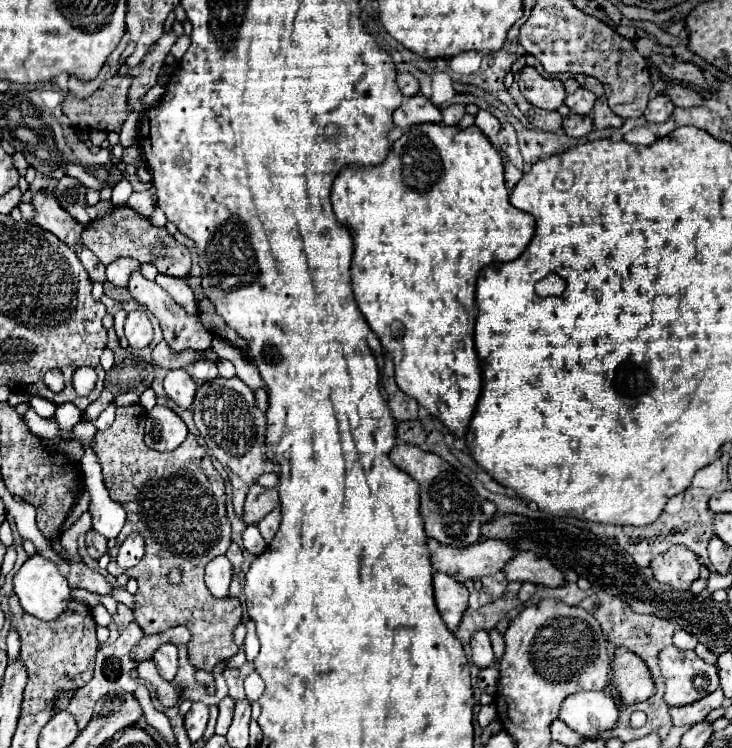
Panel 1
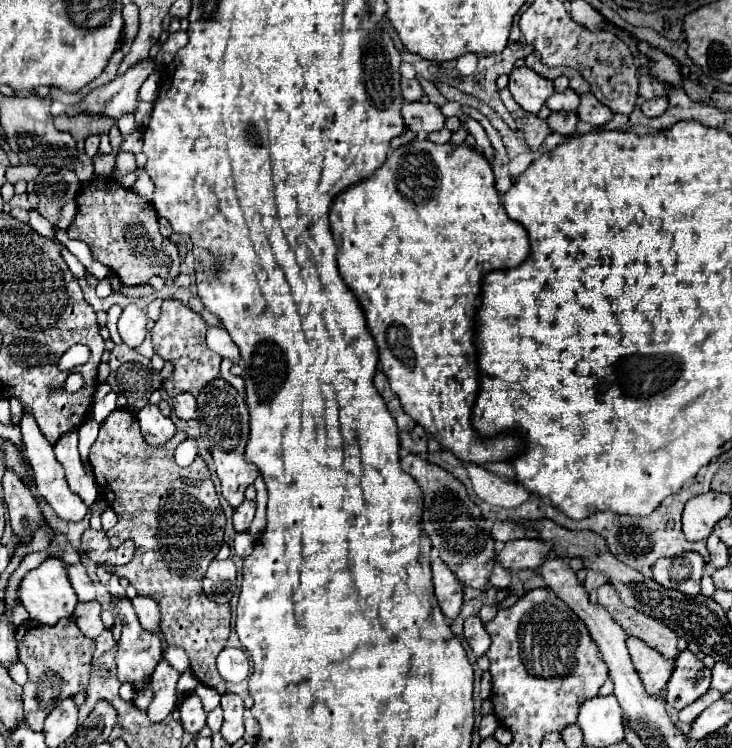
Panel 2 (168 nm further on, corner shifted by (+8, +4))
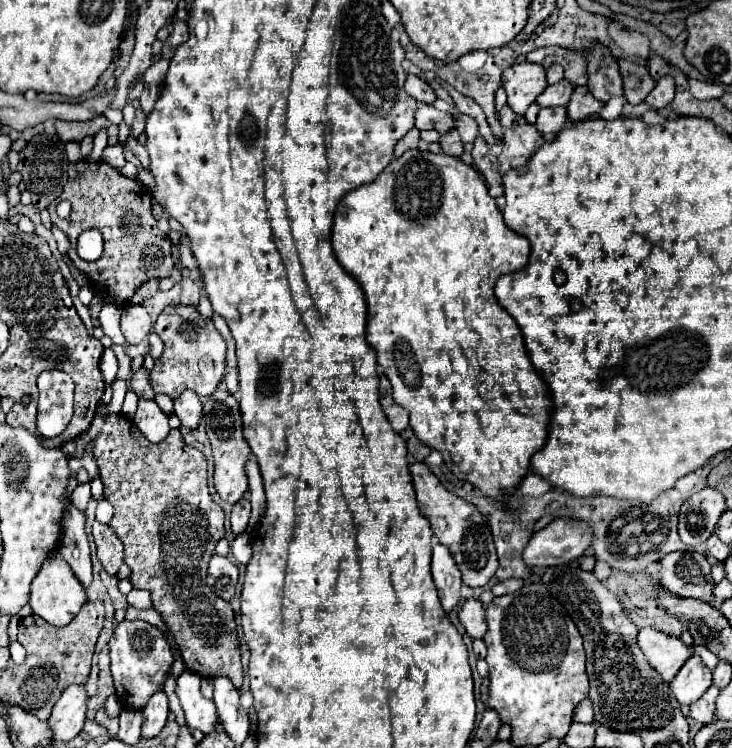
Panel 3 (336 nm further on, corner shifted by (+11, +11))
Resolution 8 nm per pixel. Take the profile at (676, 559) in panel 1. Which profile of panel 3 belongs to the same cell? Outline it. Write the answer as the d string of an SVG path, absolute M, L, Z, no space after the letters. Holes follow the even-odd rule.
M673 551L661 561L659 585L679 597L697 597L701 601L711 601L711 565L701 553L693 551Z

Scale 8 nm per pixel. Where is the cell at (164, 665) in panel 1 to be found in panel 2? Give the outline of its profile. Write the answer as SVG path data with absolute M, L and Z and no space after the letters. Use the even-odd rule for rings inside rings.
M162 660L156 666L156 672L152 674L154 698L152 698L152 704L146 710L150 722L154 722L154 724L162 722L176 708L176 702L178 702L178 694L176 694L178 678L180 678L180 672L174 670L166 660Z

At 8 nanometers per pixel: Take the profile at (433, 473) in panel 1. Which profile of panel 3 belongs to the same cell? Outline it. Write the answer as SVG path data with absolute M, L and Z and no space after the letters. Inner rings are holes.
M415 461L409 465L409 471L413 477L419 509L429 519L435 537L451 551L457 567L461 569L463 583L469 587L487 585L497 571L497 553L495 553L495 543L487 519L479 513L475 505L471 505L469 501L461 499L455 493L449 493L439 481L439 477L431 473L425 463Z

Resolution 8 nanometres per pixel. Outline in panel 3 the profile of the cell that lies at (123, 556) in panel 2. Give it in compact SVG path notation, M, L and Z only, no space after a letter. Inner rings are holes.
M93 523L93 539L97 545L97 559L103 565L103 569L109 575L115 575L119 567L123 565L123 543L121 539L113 533L109 525L103 523Z

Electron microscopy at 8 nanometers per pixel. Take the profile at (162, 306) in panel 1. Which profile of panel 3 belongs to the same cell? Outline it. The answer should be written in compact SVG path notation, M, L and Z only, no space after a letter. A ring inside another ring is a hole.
M167 305L155 321L155 331L165 343L165 351L159 359L155 359L155 367L151 369L151 387L155 393L165 393L171 399L179 397L185 389L207 397L213 393L225 373L225 339L215 329L213 321L203 319L195 309L185 309L189 307Z

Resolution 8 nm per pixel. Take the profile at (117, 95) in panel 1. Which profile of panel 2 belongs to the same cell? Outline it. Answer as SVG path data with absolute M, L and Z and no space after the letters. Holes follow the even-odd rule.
M56 116L54 118L54 126L60 130L60 132L68 132L72 134L72 138L76 142L80 140L86 140L88 136L92 134L108 134L110 128L114 126L114 120L112 118L96 118L92 120L92 116Z

